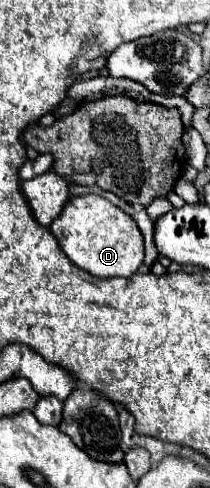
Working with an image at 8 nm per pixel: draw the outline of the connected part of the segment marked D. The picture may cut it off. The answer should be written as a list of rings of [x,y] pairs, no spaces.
[[[100,195],[70,197],[68,205],[62,207],[60,217],[54,221],[54,225],[50,225],[50,231],[74,265],[100,279],[130,277],[142,265],[144,259],[142,233],[122,209],[118,209]]]

